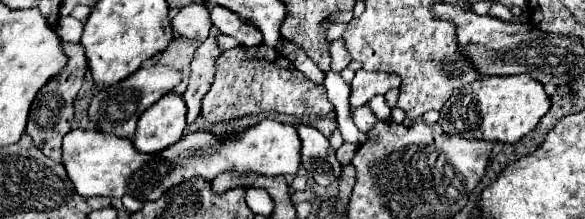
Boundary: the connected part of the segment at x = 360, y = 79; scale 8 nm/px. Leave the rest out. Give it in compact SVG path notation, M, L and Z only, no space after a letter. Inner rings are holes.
M364 69L356 71L350 83L350 107L366 105L374 95L384 95L394 87L400 87L402 79L394 73L366 73Z

